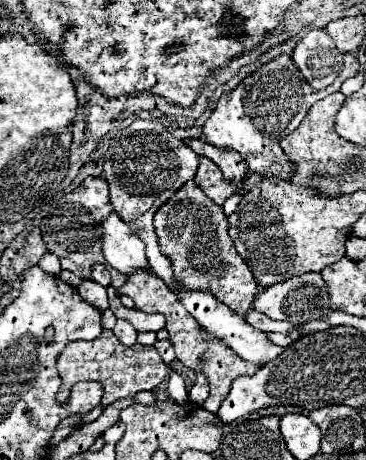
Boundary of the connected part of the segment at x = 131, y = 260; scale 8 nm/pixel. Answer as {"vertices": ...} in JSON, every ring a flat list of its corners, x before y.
{"vertices":[[116,216,116,244,102,248,102,254,112,268,124,274,132,274,136,268,148,268,142,240,120,216]]}

